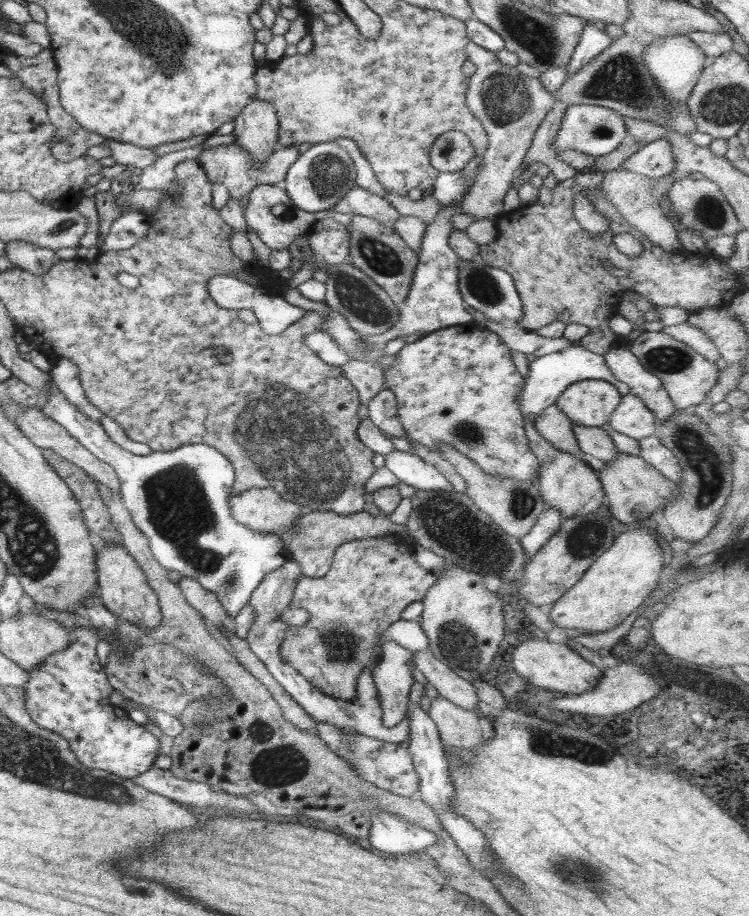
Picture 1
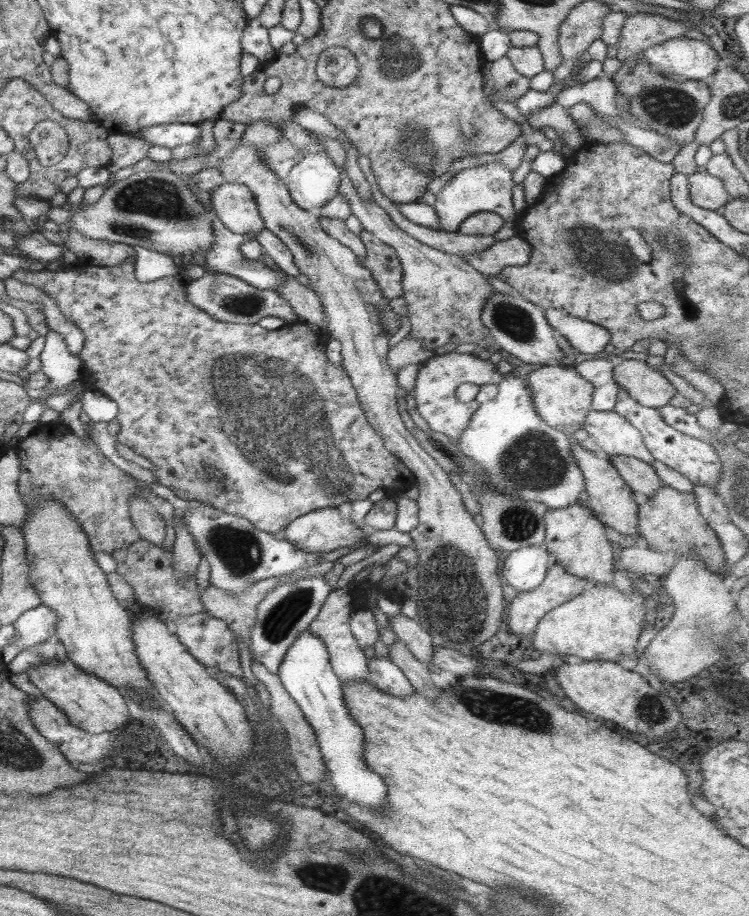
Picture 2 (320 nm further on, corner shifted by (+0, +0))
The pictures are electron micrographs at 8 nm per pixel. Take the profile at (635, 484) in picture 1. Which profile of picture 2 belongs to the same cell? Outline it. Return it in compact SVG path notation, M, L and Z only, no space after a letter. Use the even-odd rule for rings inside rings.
M662 485L652 498L648 498L644 505L638 506L638 537L640 543L647 546L649 549L660 552L668 553L674 552L677 556L682 554L697 553L701 556L702 561L708 565L709 570L714 570L725 580L727 576L731 577L730 571L724 561L723 551L721 544L712 530L712 527L706 522L706 519L700 514L698 508L697 498L690 492L680 492L674 490L671 486Z

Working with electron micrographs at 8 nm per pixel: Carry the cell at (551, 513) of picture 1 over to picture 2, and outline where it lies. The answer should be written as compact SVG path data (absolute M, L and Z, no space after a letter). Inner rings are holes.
M524 546L508 554L501 573L517 592L531 591L540 586L553 564L553 555L544 547Z

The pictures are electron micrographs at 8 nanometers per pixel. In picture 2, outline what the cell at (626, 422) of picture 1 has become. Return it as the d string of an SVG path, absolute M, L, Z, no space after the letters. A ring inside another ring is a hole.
M590 409L583 428L608 455L630 456L650 465L655 461L644 444L641 432L614 410Z

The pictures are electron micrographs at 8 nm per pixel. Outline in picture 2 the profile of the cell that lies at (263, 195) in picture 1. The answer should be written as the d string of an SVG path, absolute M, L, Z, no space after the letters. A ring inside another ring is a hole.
M224 181L210 194L213 212L228 230L239 235L252 232L255 236L264 230L256 198L248 187Z

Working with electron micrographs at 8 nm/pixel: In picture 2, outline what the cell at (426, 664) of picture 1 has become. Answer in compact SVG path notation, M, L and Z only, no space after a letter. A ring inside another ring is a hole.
M403 612L388 618L391 629L410 649L410 652L424 664L429 664L432 660L435 647L430 634L420 626L415 619L408 618Z

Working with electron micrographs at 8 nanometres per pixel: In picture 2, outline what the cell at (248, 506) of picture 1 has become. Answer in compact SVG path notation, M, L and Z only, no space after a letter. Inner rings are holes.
M326 507L323 509L308 511L288 523L281 532L283 538L302 551L310 553L329 553L341 548L348 548L356 545L356 549L363 546L362 539L368 534L367 529L362 529L350 519L343 518L337 507Z

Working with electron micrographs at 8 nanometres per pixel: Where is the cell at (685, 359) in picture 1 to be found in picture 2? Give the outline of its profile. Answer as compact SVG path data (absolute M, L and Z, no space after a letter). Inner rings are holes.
M620 361L613 368L613 377L619 388L627 390L642 406L658 409L668 405L677 393L663 374L644 361Z

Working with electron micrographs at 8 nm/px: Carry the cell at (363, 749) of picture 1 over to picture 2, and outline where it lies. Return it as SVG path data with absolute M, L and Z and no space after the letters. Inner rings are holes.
M196 613L190 616L175 618L168 621L167 627L180 639L187 651L196 660L207 667L216 667L222 673L240 678L246 682L238 654L237 640L229 626L220 619L210 616L208 613Z

